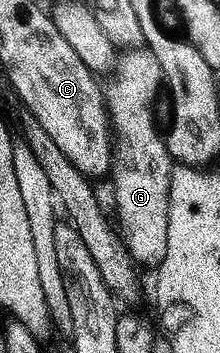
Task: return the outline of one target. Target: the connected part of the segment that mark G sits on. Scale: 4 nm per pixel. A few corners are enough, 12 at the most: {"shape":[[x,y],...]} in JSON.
{"shape":[[146,47],[105,85],[114,216],[136,266],[169,243],[171,152]]}

